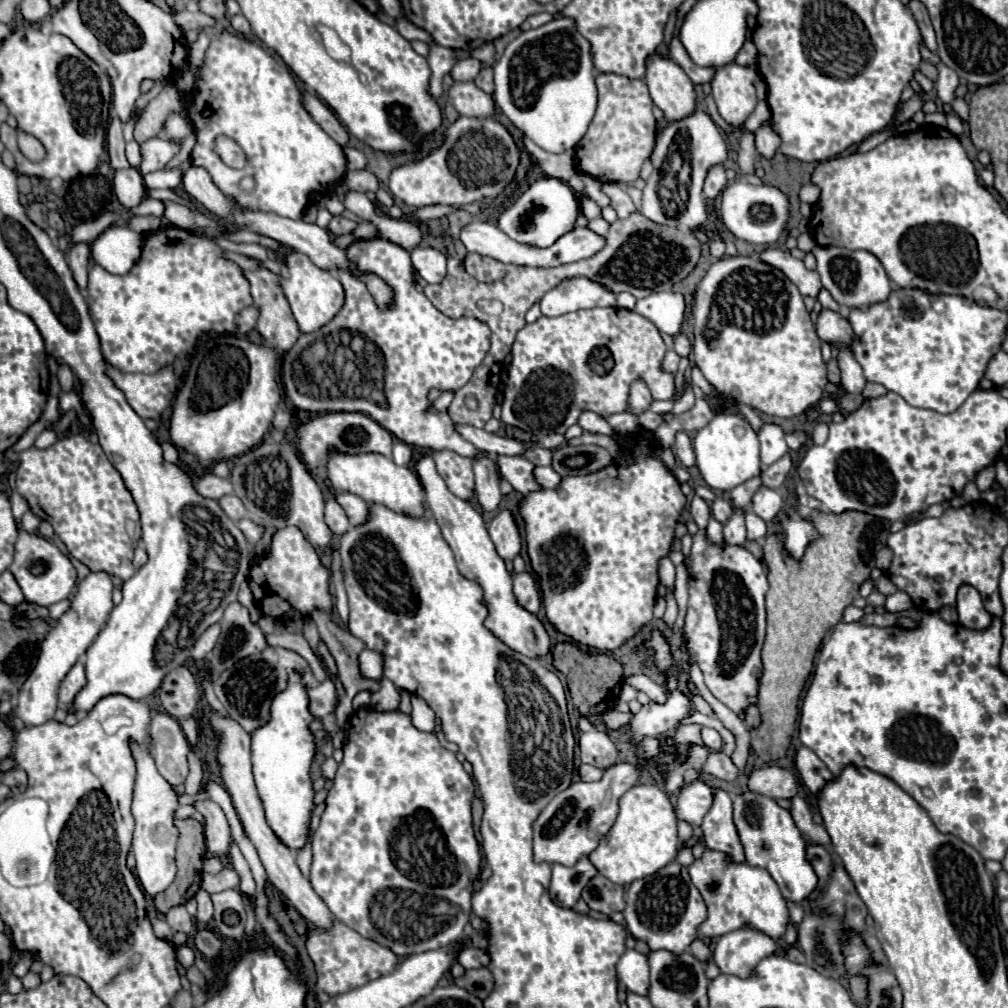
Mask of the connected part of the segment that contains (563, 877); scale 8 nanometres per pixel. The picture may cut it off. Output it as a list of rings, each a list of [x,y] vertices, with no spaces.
[[[588,858],[578,860],[574,866],[562,866],[562,864],[552,864],[552,884],[550,892],[558,904],[572,908],[576,900],[580,898],[580,892],[588,884],[592,876],[596,876],[596,868],[592,868]]]

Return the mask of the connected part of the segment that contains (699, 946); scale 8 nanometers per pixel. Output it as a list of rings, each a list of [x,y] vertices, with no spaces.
[[[696,938],[690,946],[688,946],[688,950],[692,952],[692,956],[696,956],[700,962],[704,962],[706,964],[706,960],[710,958],[710,948],[704,944],[704,940],[702,938]]]

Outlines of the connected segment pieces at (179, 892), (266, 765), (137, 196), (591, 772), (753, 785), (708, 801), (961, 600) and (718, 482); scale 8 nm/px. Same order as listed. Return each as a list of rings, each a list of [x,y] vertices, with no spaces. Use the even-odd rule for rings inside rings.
[[[194,818],[176,820],[176,826],[180,830],[180,840],[176,846],[178,874],[176,874],[176,880],[164,892],[160,892],[154,900],[156,910],[162,914],[194,898],[202,880],[202,858],[206,852],[204,826]]]
[[[296,672],[290,680],[288,690],[280,692],[280,696],[272,700],[272,720],[264,728],[258,728],[252,734],[254,780],[266,810],[266,820],[270,828],[276,832],[276,836],[292,850],[300,850],[308,840],[308,824],[314,806],[310,764],[316,746],[314,746],[314,736],[308,730],[308,724],[314,718],[308,712],[306,692],[308,688],[304,686],[300,674]]]
[[[126,168],[126,170],[116,170],[114,180],[112,180],[114,192],[118,200],[122,202],[124,208],[138,206],[142,198],[146,198],[146,188],[142,182],[142,174],[136,168]]]
[[[580,764],[578,774],[580,774],[580,780],[584,780],[584,782],[594,782],[594,780],[600,780],[602,770],[596,768],[596,766],[590,766],[590,764]]]
[[[762,766],[750,772],[748,790],[764,794],[768,798],[792,798],[796,796],[796,778],[792,772],[778,766]]]
[[[692,782],[682,788],[676,798],[676,820],[684,820],[692,826],[700,826],[704,814],[712,806],[714,788],[706,782]]]
[[[962,584],[958,588],[956,608],[958,608],[958,620],[966,628],[984,630],[992,622],[992,616],[988,616],[978,590],[974,586],[970,586],[970,584]]]
[[[732,412],[714,414],[712,422],[696,434],[694,454],[704,480],[712,490],[718,492],[728,492],[738,484],[760,476],[762,472],[760,456],[758,456],[758,436],[740,414],[732,414]]]

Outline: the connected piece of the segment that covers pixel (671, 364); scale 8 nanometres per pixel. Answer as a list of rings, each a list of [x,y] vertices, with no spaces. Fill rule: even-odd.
[[[668,350],[668,352],[666,352],[666,356],[664,356],[664,360],[662,360],[662,370],[672,374],[672,372],[676,372],[676,370],[678,370],[678,362],[680,362],[680,356],[676,356],[676,352]]]

